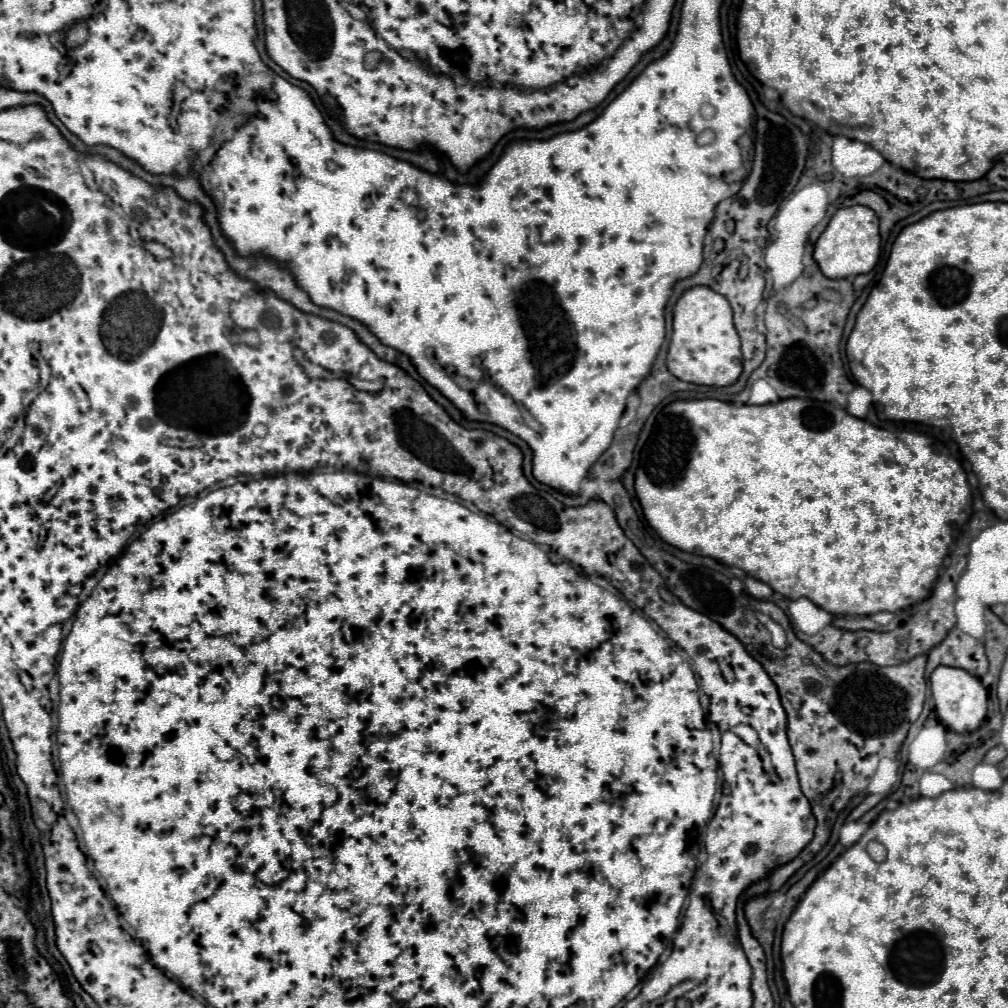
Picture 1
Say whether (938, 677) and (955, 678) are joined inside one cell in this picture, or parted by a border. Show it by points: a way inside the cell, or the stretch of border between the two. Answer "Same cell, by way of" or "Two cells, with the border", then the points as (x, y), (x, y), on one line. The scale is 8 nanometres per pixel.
Same cell, by way of (946, 677)

